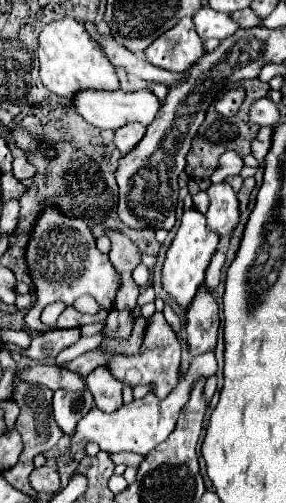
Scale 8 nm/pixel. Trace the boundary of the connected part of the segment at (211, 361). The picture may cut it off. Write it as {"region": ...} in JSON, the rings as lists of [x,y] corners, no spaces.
{"region":[[[203,354],[193,358],[187,374],[179,380],[179,384],[169,392],[167,398],[159,400],[155,394],[147,394],[141,400],[133,400],[131,404],[123,404],[121,408],[117,408],[115,412],[103,412],[97,406],[93,406],[79,422],[75,428],[75,442],[97,442],[101,450],[113,454],[113,452],[135,452],[135,454],[149,454],[151,450],[155,450],[163,440],[167,440],[167,436],[175,430],[177,424],[177,416],[183,410],[183,406],[189,400],[189,394],[193,390],[193,386],[203,378],[211,378],[217,372],[217,362],[215,362],[215,354]]]}

